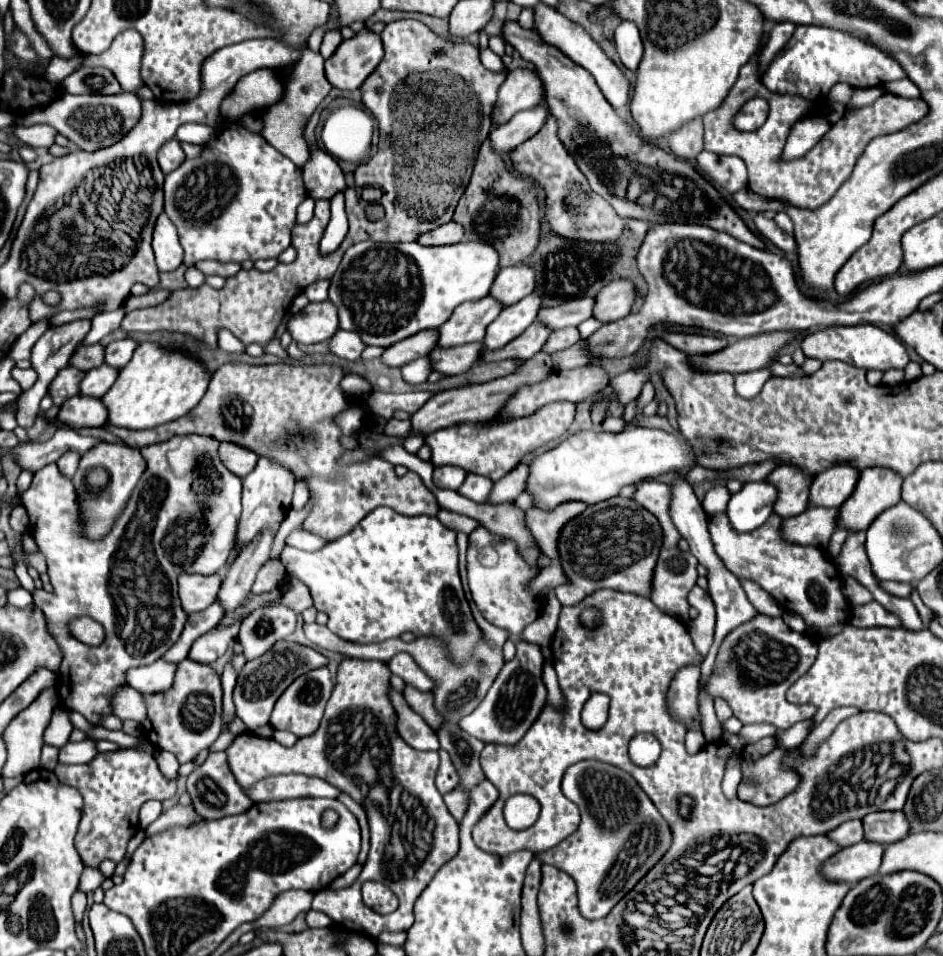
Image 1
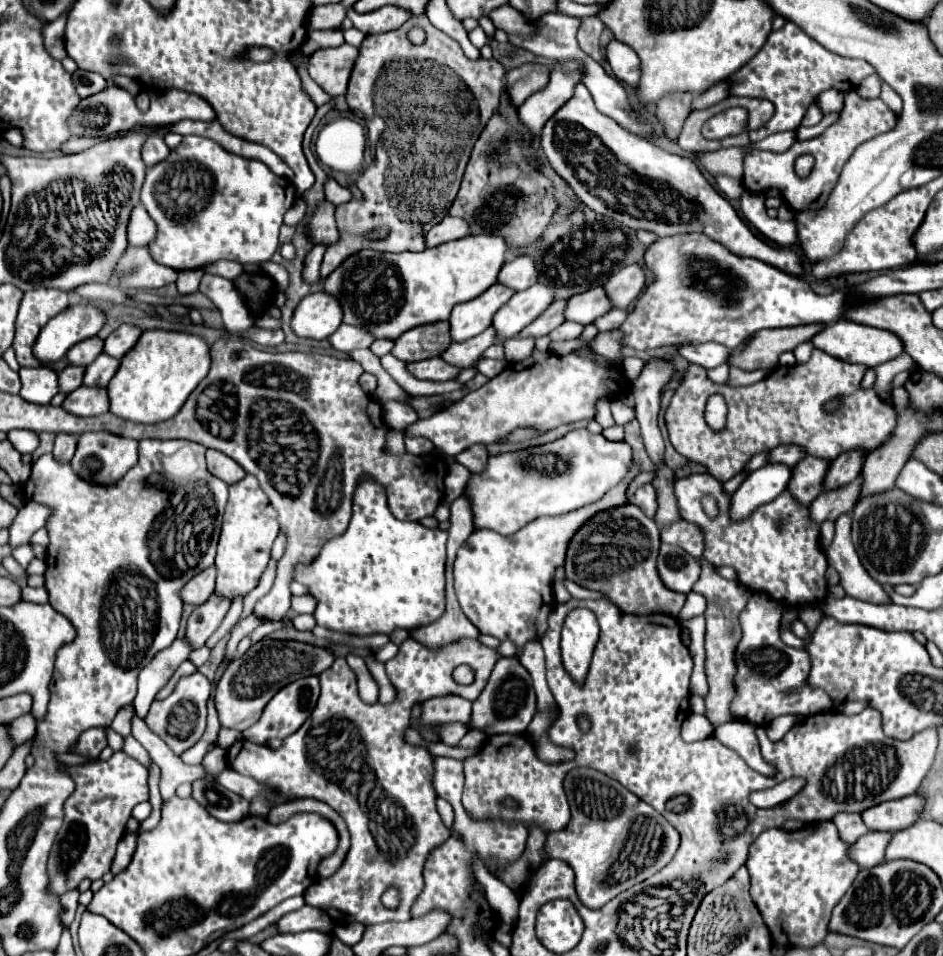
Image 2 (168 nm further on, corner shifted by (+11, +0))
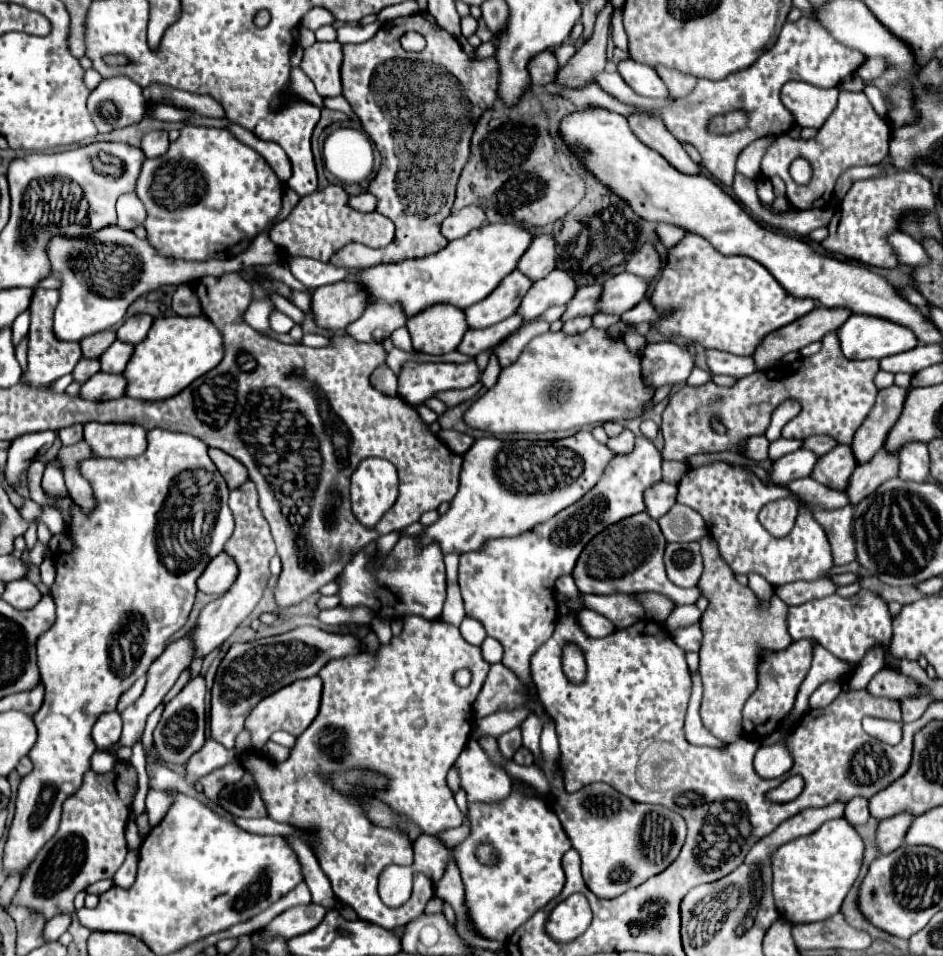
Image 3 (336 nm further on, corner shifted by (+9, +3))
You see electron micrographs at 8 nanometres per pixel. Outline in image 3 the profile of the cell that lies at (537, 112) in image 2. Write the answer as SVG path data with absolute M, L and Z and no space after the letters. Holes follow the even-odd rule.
M607 2L605 8L599 12L595 22L595 32L589 42L585 42L575 56L569 60L565 68L559 70L557 82L561 82L565 88L579 88L587 82L595 82L593 76L605 68L605 48L607 48L607 36L613 16L613 4Z

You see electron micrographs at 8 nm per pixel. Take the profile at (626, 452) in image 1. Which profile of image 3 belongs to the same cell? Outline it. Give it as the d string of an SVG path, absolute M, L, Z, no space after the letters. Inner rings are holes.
M585 430L553 442L479 438L463 456L457 496L439 520L419 534L419 544L435 542L443 554L461 556L479 552L489 538L529 532L587 494L611 458L609 448Z

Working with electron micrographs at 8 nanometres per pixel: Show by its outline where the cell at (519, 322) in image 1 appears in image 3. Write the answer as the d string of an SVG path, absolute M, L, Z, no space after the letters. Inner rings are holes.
M553 270L547 278L541 278L531 286L531 292L527 292L519 306L519 314L525 316L525 320L533 320L551 306L567 304L575 296L577 288L579 286L571 274Z

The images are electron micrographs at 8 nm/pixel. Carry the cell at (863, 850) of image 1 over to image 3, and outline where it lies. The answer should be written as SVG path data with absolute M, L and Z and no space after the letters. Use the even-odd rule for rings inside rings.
M899 812L897 816L891 816L887 820L883 820L877 828L877 844L879 844L879 850L883 854L889 854L893 852L895 848L899 848L905 840L905 834L913 822L913 814L909 812Z

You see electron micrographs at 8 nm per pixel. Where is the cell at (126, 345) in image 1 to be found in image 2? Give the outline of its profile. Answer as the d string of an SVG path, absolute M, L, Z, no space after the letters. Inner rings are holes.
M121 325L117 331L113 331L107 339L105 339L105 347L103 353L115 359L121 359L139 339L141 329L133 327L133 325Z

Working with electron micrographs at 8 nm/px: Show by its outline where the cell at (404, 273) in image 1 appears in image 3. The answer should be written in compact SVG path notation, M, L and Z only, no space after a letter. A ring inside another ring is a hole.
M485 224L483 228L471 230L465 238L451 240L447 248L433 256L399 264L379 264L361 270L355 280L369 290L373 302L401 302L407 316L415 316L417 312L441 302L465 310L487 298L499 282L517 268L517 262L529 248L531 240L533 234L519 224Z

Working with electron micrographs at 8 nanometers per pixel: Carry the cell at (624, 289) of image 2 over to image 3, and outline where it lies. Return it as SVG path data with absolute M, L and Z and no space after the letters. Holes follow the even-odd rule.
M645 244L645 246L637 252L635 260L627 264L625 270L627 270L627 272L635 272L637 276L649 276L649 280L653 280L653 278L657 276L659 268L661 268L661 258L659 258L655 246L653 246L653 244Z

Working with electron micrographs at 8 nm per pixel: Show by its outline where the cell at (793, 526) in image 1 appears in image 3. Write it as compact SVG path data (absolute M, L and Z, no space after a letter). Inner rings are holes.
M881 448L873 460L859 464L857 470L851 476L851 484L847 488L849 502L855 506L865 496L875 492L883 482L897 478L899 474L899 456L895 452L889 452L887 448Z

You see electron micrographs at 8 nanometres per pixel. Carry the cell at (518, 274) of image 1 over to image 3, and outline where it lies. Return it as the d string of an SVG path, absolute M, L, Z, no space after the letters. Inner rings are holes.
M551 234L535 236L529 250L519 260L519 270L525 276L531 276L531 280L545 278L557 264L557 252L555 252L555 238Z

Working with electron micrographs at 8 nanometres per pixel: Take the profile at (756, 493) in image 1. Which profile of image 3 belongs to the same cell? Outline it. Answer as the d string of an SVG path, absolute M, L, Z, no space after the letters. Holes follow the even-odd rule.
M801 448L797 452L791 452L791 454L775 460L769 476L779 486L783 486L791 480L797 480L797 478L807 478L813 472L817 460L819 460L819 456L815 452Z

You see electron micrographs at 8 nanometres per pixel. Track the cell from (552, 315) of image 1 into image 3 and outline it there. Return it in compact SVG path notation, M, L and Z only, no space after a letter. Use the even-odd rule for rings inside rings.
M621 272L605 282L605 292L603 300L599 300L599 312L609 312L609 314L623 314L631 310L635 304L639 304L647 290L649 290L649 280Z

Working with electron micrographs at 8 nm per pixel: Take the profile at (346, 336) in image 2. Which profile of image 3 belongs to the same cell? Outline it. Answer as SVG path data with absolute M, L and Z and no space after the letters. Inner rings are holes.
M375 302L371 304L359 320L347 326L347 334L361 342L381 342L391 336L397 328L405 326L407 316L401 304Z

